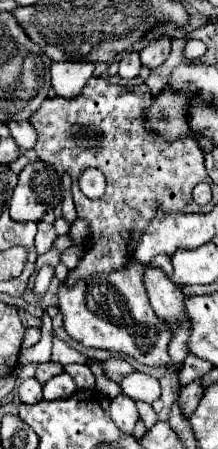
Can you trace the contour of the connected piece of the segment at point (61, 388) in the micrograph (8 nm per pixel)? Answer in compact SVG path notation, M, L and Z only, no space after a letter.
M60 372L58 376L54 376L50 382L44 384L44 400L60 400L60 398L68 398L70 394L76 392L76 384L70 378L70 374Z

